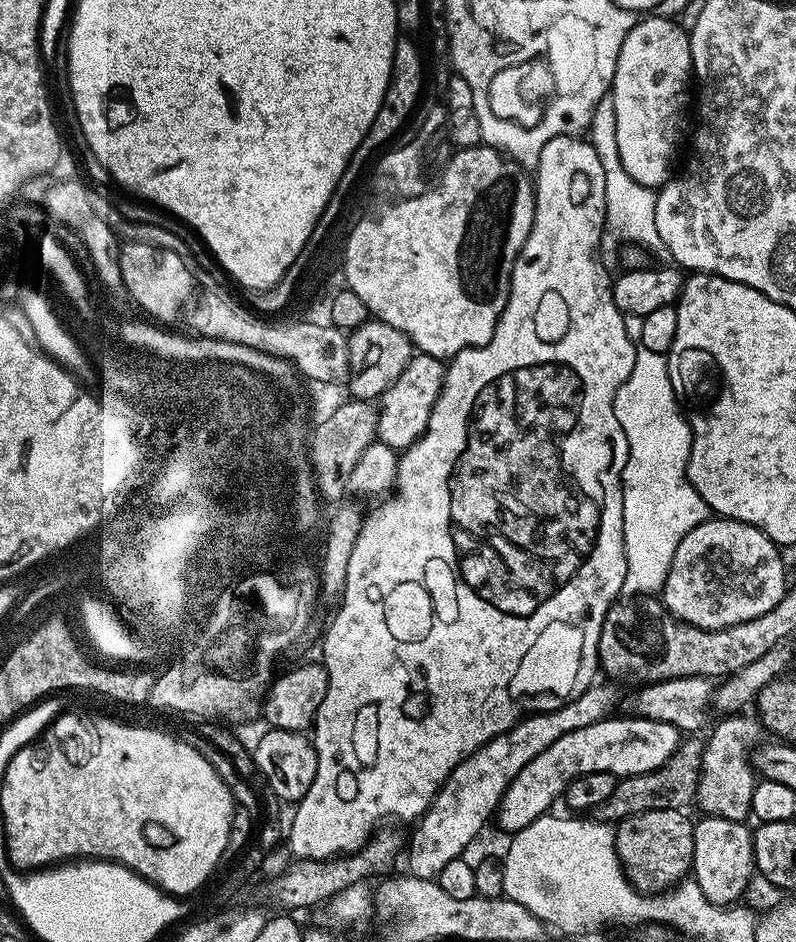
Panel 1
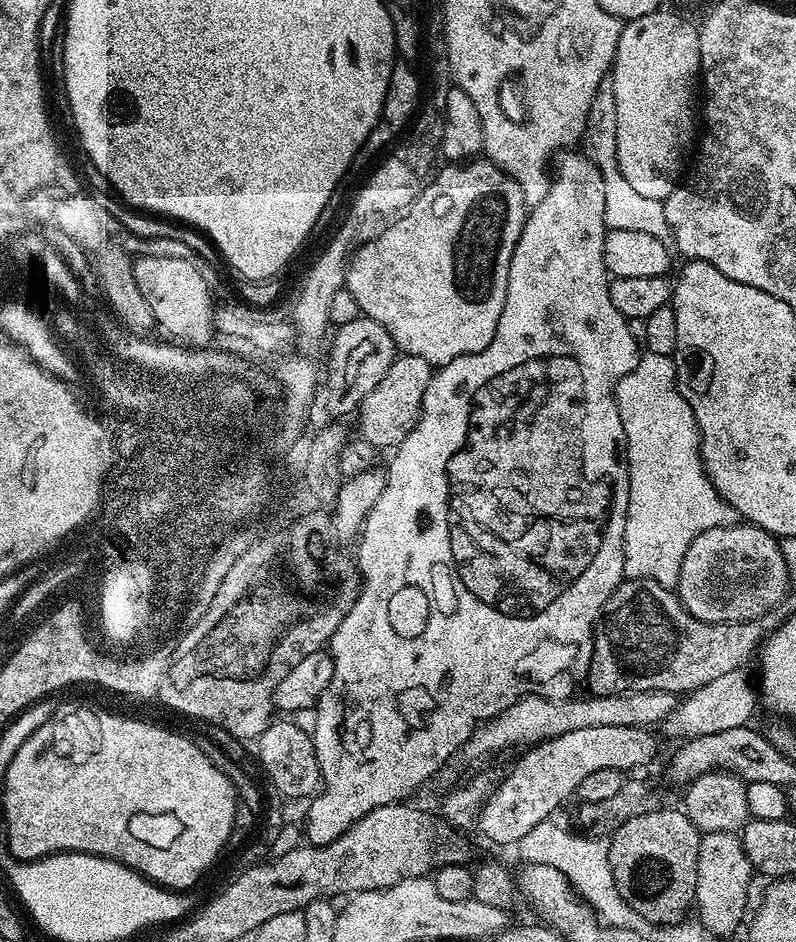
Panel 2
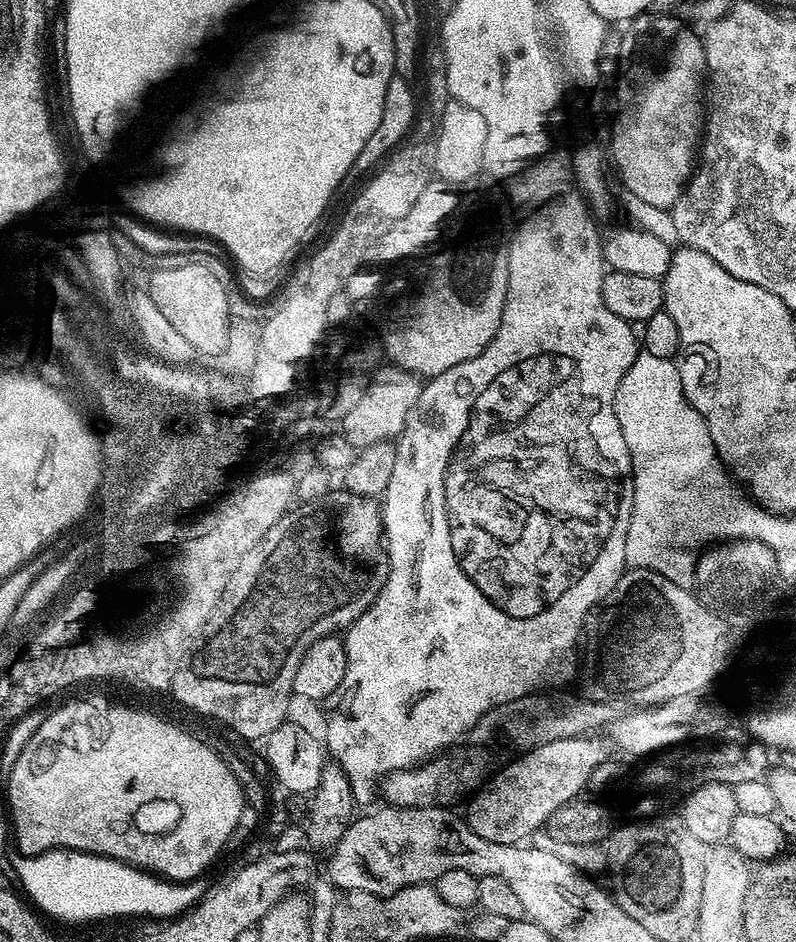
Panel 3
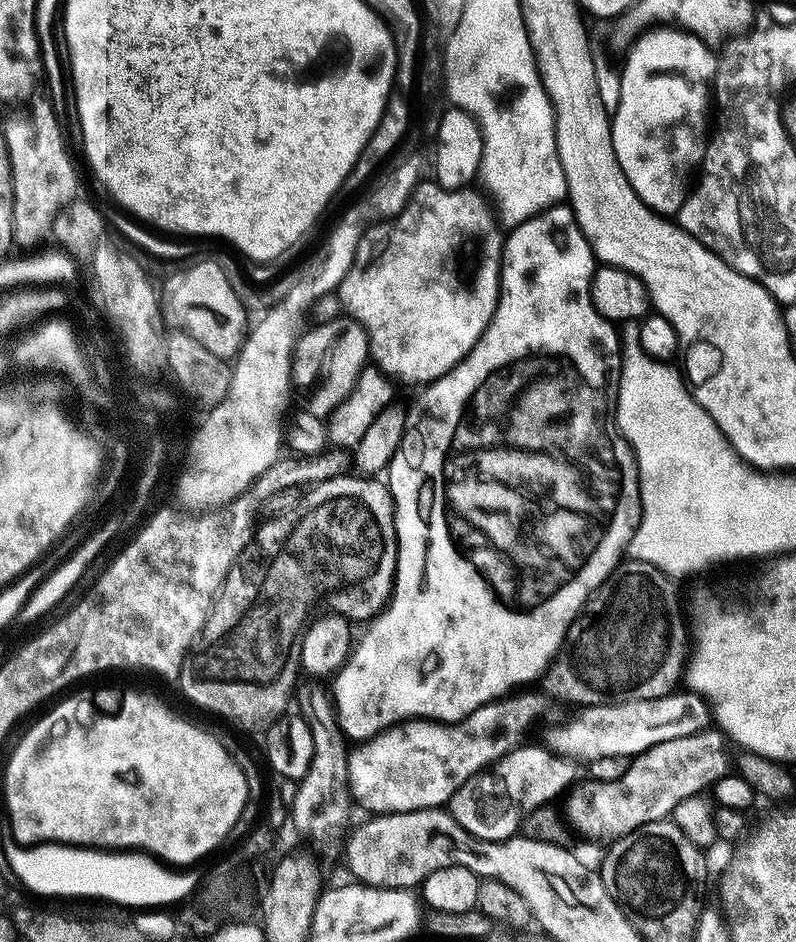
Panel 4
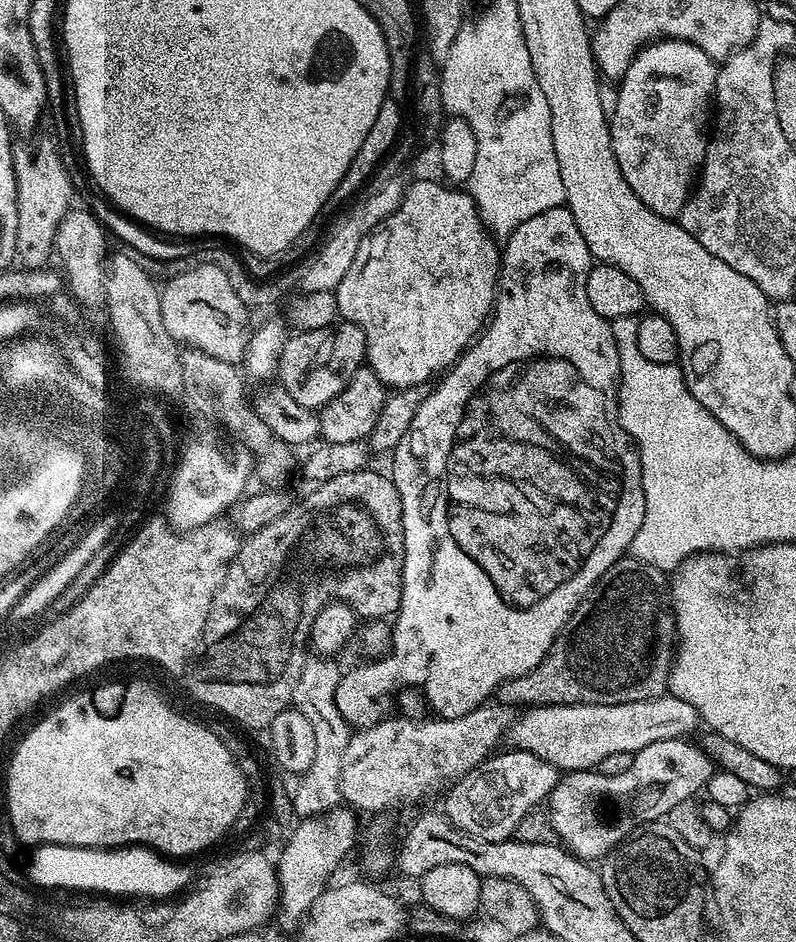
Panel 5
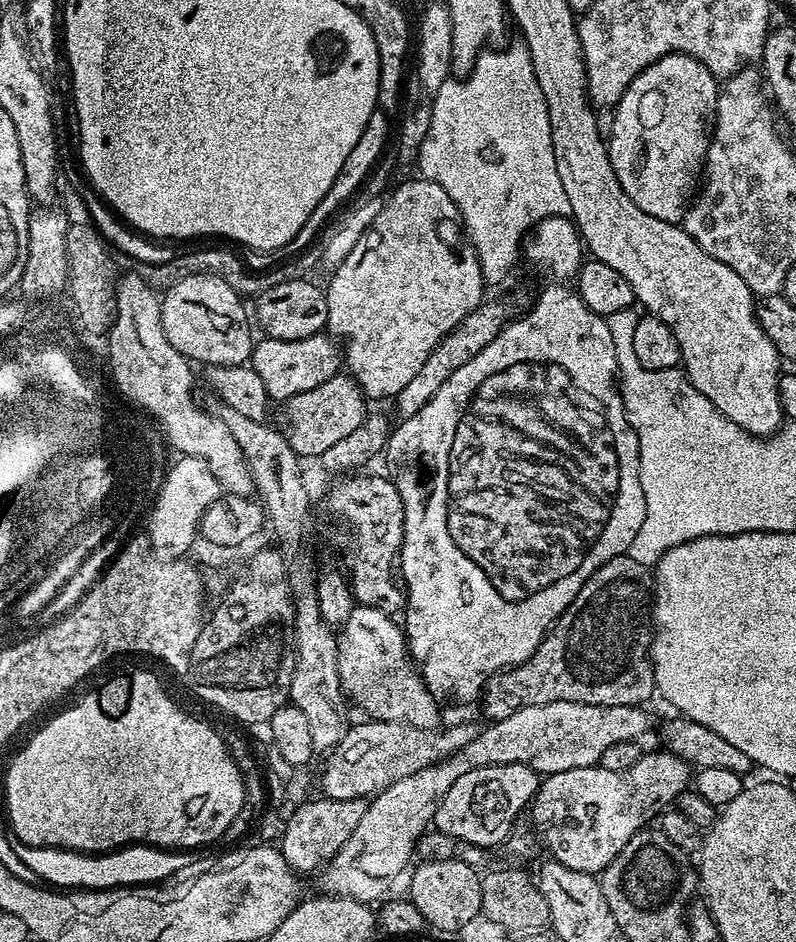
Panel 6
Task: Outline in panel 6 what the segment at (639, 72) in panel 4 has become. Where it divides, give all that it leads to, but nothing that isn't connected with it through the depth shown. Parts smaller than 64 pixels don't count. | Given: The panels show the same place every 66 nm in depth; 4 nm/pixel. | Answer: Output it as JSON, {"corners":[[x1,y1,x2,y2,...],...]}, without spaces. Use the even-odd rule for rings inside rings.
{"corners":[[676,52,673,56,663,56,658,62,646,66,634,82,622,94,612,116,612,136,607,137,610,166,614,166,614,174,618,174,618,182,622,182,622,190,630,194,634,206,638,210,646,210,646,214,654,214,654,218,662,218,662,222,680,224,688,213,690,205,698,192,702,173,706,168,710,129,716,114,716,97,718,95,717,77,702,66,694,58]]}

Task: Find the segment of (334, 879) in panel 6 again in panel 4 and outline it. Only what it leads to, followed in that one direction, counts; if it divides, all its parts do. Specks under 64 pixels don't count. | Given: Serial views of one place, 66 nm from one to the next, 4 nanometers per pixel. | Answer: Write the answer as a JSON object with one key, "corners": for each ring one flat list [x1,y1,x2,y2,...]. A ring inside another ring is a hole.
{"corners":[[677,690,662,698,635,700,621,704,594,704,579,709,577,716,569,718,565,724,556,724,544,732,543,747,549,748,557,756,566,756,577,762,591,762,598,758,611,756,633,757,639,752,650,750,650,746,658,746,658,742,670,742,674,738,686,738,695,732,705,731,710,724,710,709,699,696,687,691]]}

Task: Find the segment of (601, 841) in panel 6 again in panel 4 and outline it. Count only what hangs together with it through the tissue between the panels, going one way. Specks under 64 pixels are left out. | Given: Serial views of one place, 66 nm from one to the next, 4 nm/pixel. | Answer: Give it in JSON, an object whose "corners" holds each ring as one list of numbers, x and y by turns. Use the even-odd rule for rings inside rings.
{"corners":[[705,730,690,734,686,738,658,742,658,746,650,746,650,750,631,757,626,774,622,774,618,782,598,782,588,778,585,779,585,784,573,784,563,797,562,815,575,835,577,832,588,840,604,840,603,842,616,840,620,836,630,834,638,826,671,817,675,807,683,799,707,793,723,776,729,775,727,747,729,748,726,737,719,730]]}

